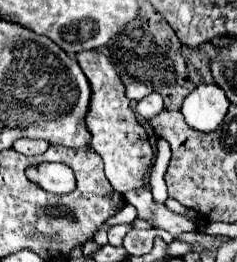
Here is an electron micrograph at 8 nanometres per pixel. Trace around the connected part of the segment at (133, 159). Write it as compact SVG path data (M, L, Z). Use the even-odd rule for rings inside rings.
M83 50L75 56L83 74L91 86L91 110L87 110L87 130L91 130L91 148L105 162L105 176L123 194L145 184L145 176L153 164L153 150L147 140L145 128L137 122L135 112L129 108L129 98L125 96L125 86L111 66L109 58L97 50Z

